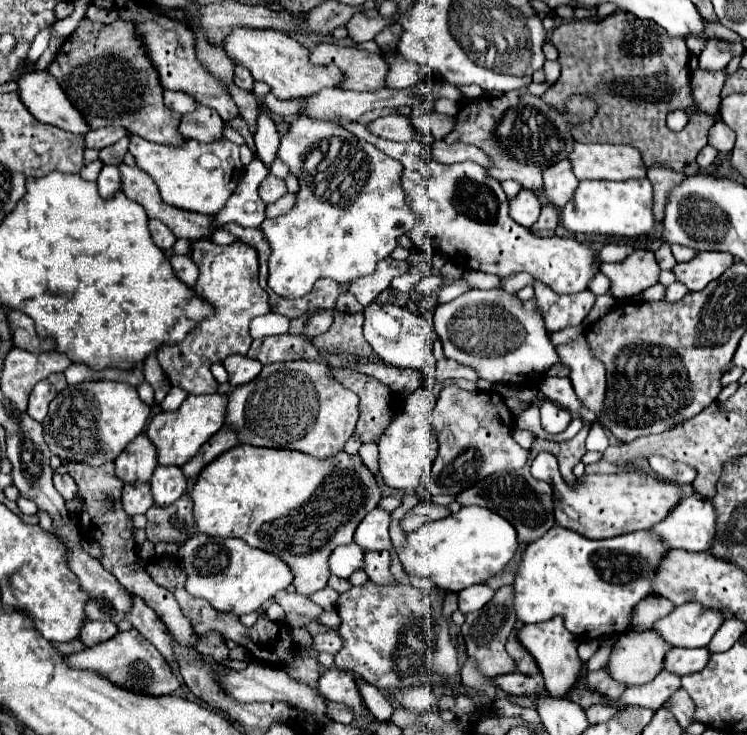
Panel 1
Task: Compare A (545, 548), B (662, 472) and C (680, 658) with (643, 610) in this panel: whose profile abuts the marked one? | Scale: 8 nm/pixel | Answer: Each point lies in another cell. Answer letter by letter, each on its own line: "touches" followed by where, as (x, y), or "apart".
A: touches (635, 606)
B: apart
C: apart

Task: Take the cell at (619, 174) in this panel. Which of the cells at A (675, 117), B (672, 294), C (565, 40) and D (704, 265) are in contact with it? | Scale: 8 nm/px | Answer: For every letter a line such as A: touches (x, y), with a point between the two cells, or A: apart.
A: apart
B: apart
C: touches (616, 143)
D: apart

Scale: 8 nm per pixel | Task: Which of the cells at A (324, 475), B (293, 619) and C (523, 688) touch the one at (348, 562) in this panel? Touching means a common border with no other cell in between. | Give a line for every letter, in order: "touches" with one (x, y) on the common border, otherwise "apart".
A: touches (332, 552)
B: apart
C: apart

